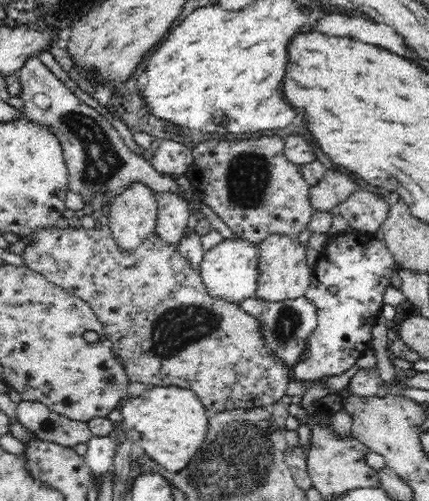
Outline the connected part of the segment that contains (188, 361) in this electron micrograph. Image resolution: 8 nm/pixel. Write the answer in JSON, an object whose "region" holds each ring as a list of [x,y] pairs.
{"region":[[[52,225],[44,229],[38,229],[37,232],[32,233],[28,237],[20,236],[20,239],[24,241],[28,240],[28,245],[22,256],[28,268],[43,274],[48,281],[61,286],[64,290],[68,291],[68,293],[82,299],[90,306],[94,315],[98,317],[98,321],[103,325],[105,336],[108,338],[108,341],[111,342],[113,351],[121,362],[121,366],[124,368],[130,382],[142,382],[147,388],[178,386],[180,389],[194,391],[194,393],[200,397],[200,400],[204,402],[204,408],[208,410],[207,416],[210,417],[212,414],[234,409],[248,410],[258,407],[270,409],[274,403],[280,400],[282,396],[286,395],[288,384],[290,384],[292,380],[295,380],[293,370],[284,369],[278,359],[270,357],[270,354],[265,352],[259,322],[256,322],[254,317],[240,310],[238,303],[234,304],[211,297],[206,290],[204,281],[201,279],[202,275],[200,275],[200,271],[194,269],[194,267],[190,265],[190,261],[182,257],[182,253],[178,251],[177,247],[162,242],[162,240],[157,237],[157,234],[150,236],[140,246],[137,246],[133,252],[121,252],[121,250],[115,246],[114,235],[110,232],[109,225],[97,225],[88,229],[83,227],[60,228],[56,225]]]}

